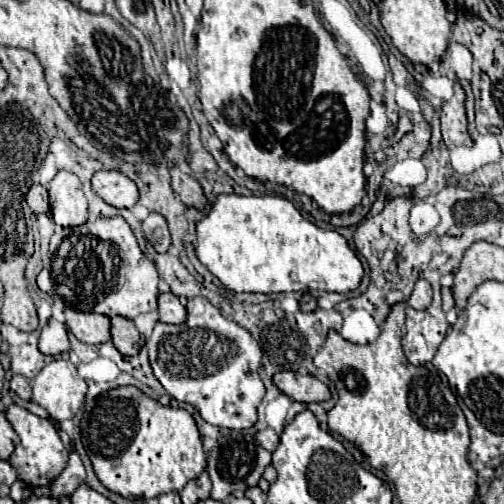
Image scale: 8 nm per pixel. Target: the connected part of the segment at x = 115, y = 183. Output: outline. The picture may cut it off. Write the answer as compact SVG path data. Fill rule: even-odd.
M101 170L93 174L93 190L115 208L133 208L139 200L137 186L119 170Z

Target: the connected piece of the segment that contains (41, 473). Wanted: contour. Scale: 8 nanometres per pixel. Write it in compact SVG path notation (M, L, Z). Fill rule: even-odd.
M11 404L5 410L5 416L21 438L21 450L15 450L9 458L11 466L15 466L19 472L19 480L25 482L29 488L39 488L39 486L51 484L61 474L61 470L65 468L67 458L69 458L57 430L53 428L53 424L49 420L43 420L43 418L31 414L29 410L25 410L17 404Z

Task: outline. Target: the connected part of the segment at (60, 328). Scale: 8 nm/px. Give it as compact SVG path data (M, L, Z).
M53 318L47 322L47 326L41 330L39 350L43 354L51 354L51 356L59 356L59 354L65 354L69 350L67 328L63 322L57 322Z

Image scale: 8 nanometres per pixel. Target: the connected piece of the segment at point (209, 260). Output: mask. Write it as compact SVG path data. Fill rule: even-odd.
M221 194L209 214L197 224L197 258L233 292L295 292L325 290L337 294L353 292L365 274L363 264L349 242L335 230L321 230L305 220L299 210L281 196L239 196Z

